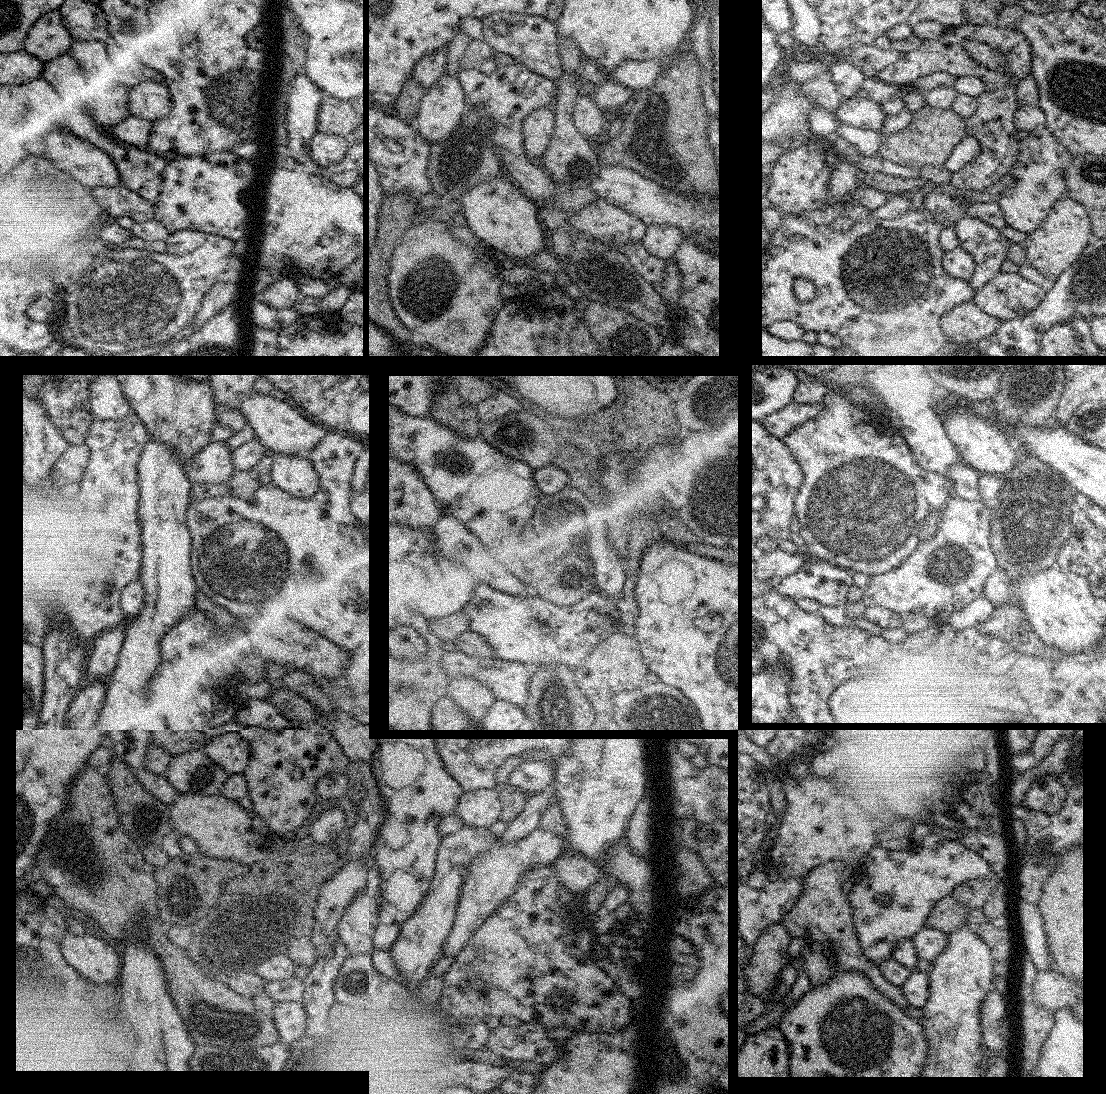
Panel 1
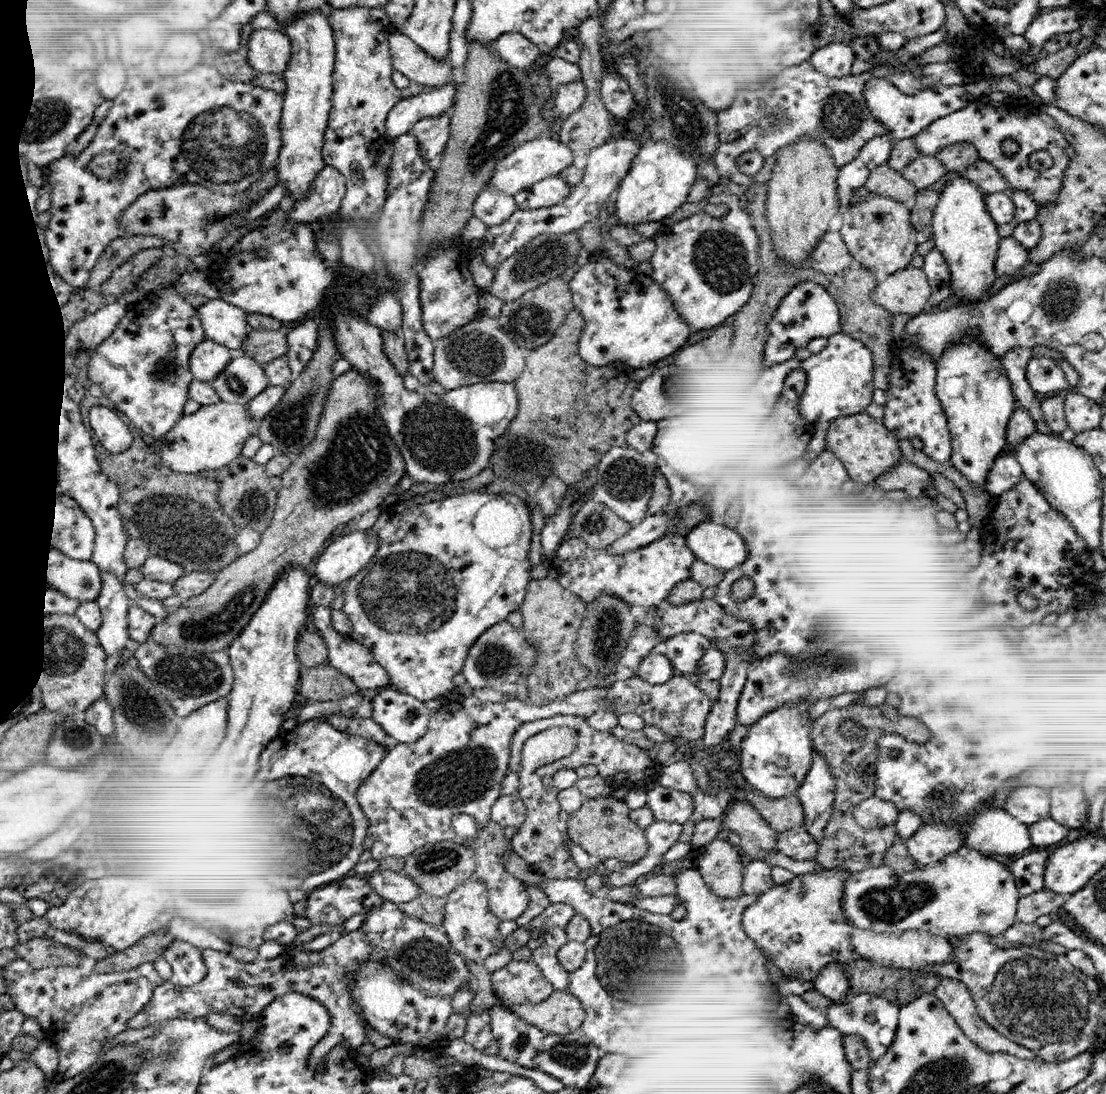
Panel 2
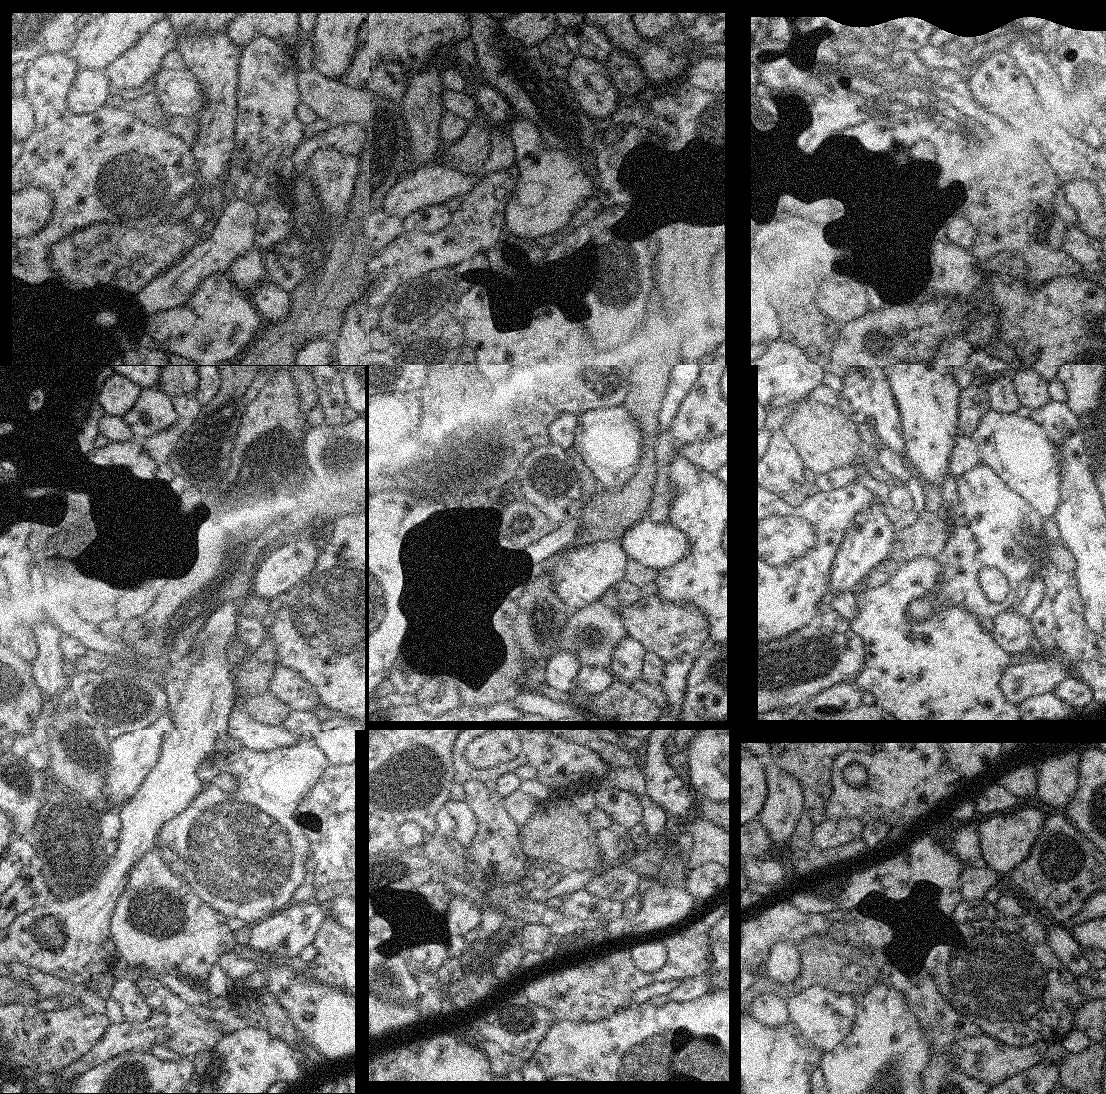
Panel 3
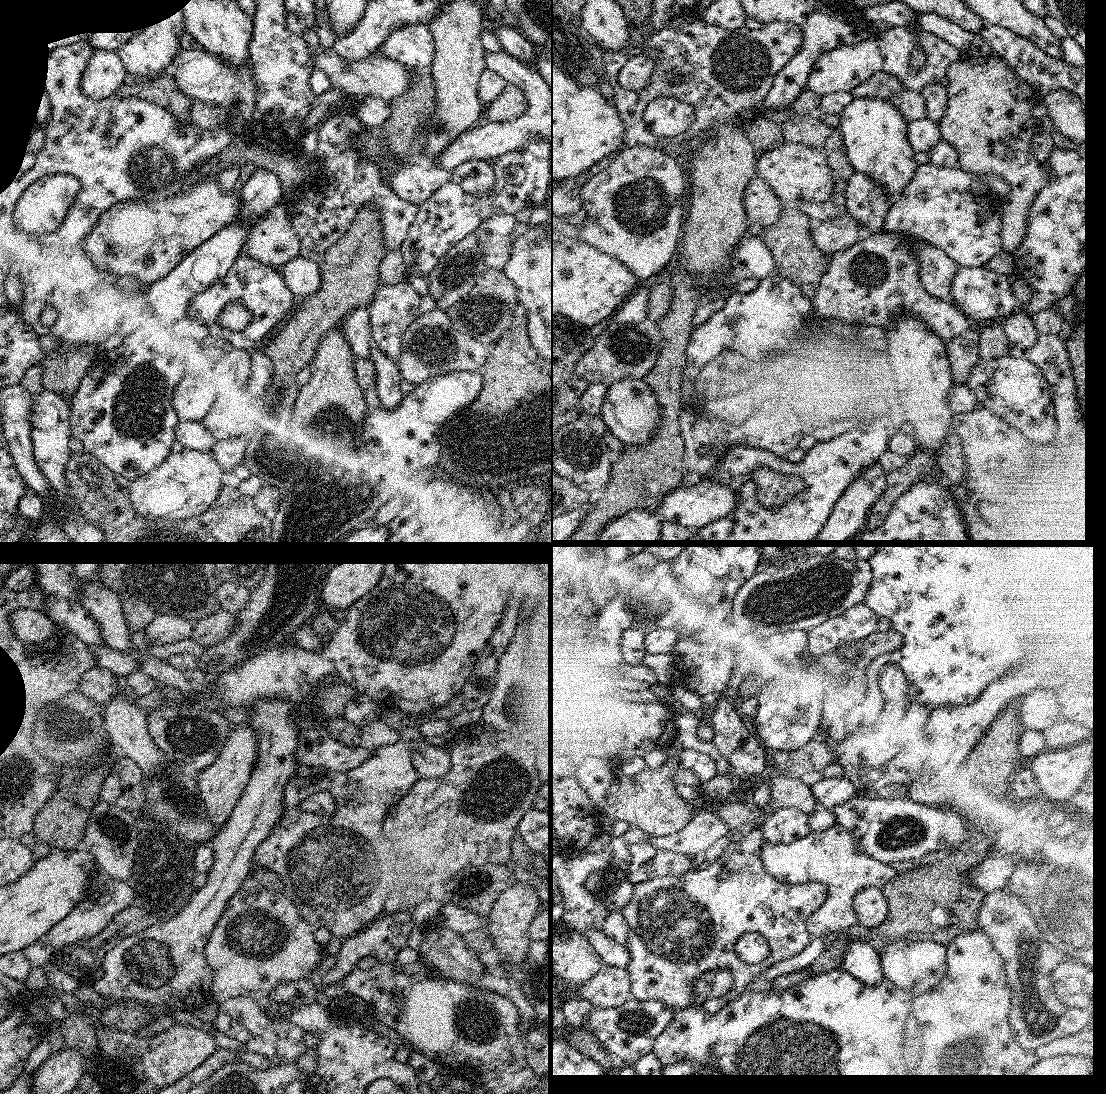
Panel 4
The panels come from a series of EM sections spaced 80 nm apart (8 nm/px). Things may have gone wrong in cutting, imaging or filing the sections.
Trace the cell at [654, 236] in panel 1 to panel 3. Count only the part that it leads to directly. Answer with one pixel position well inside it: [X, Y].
[378, 230]

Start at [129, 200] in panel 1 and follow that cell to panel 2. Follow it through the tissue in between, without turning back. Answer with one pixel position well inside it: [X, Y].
[1043, 902]

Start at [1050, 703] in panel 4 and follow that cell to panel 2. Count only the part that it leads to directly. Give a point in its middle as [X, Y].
[1030, 805]

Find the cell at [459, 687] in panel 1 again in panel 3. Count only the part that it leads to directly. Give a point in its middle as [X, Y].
[629, 659]

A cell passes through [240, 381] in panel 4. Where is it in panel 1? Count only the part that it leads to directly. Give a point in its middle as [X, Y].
[177, 739]

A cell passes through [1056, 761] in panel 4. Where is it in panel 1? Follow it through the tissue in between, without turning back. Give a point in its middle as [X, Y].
[89, 165]

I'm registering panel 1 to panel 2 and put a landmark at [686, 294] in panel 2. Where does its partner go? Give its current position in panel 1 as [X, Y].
[466, 317]

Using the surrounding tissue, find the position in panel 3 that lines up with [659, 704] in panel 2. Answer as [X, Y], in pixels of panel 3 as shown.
[598, 709]

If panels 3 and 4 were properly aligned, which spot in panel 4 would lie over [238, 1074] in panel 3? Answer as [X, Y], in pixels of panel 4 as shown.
[339, 1079]

